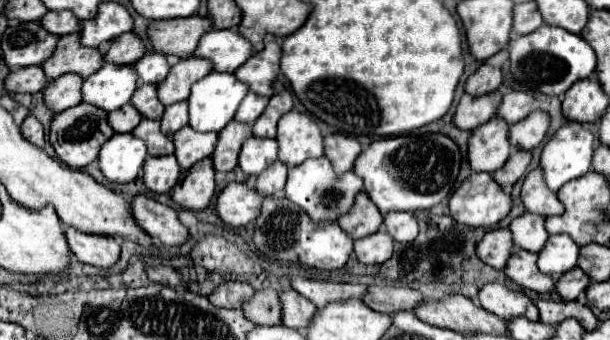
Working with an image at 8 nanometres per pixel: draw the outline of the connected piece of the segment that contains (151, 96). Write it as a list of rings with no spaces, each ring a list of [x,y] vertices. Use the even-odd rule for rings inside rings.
[[[141,85],[135,91],[131,103],[147,119],[161,119],[165,113],[165,107],[157,97],[157,85]]]

